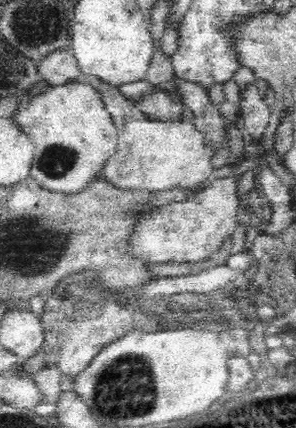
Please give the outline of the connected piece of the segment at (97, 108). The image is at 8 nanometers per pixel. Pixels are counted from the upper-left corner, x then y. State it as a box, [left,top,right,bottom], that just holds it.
[16,81,118,194]

